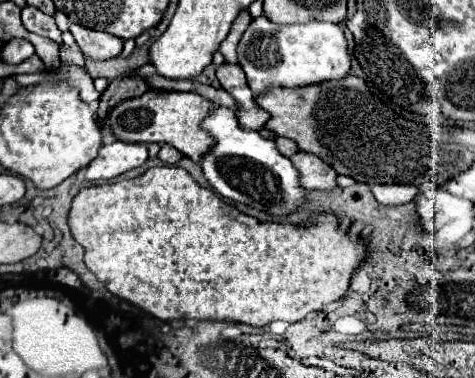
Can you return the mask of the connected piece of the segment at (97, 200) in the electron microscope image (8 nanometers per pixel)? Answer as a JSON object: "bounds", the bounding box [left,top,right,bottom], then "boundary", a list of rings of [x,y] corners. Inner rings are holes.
{"bounds":[69,167,367,327],"boundary":[[[151,167],[139,179],[85,187],[73,201],[69,227],[75,241],[85,249],[85,265],[105,287],[129,303],[141,307],[161,321],[213,319],[251,327],[271,321],[301,321],[311,311],[339,301],[357,265],[367,257],[365,243],[351,241],[339,229],[335,215],[317,215],[317,225],[297,229],[295,225],[259,223],[227,205],[211,189],[203,189],[181,167]]]}

